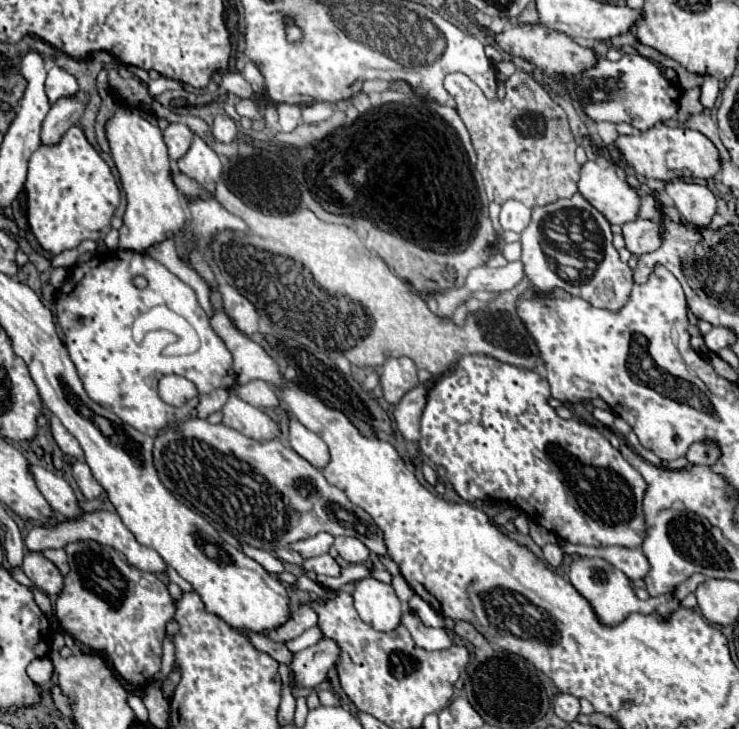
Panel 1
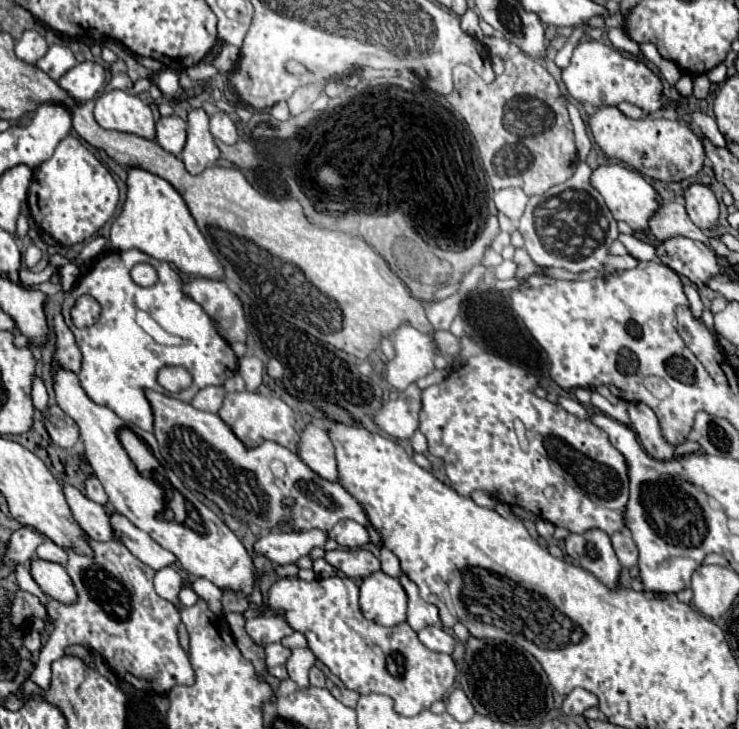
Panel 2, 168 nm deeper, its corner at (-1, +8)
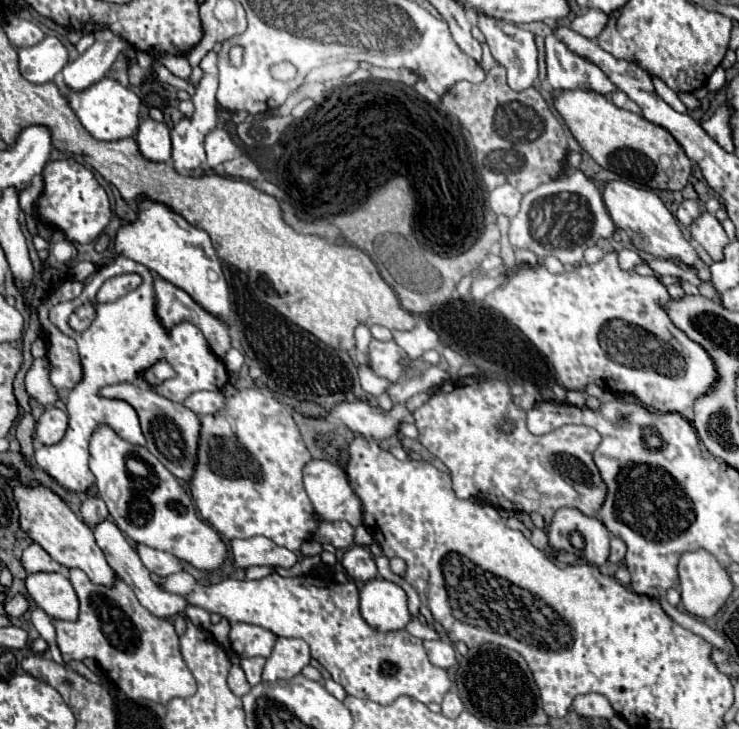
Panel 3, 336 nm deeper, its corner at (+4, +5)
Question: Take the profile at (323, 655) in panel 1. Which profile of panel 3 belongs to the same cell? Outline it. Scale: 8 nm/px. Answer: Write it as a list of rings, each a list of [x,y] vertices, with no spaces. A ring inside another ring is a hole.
[[[253,657],[253,659],[241,659],[241,669],[245,671],[247,683],[249,685],[257,685],[261,683],[261,671],[263,671],[265,659],[261,657]]]

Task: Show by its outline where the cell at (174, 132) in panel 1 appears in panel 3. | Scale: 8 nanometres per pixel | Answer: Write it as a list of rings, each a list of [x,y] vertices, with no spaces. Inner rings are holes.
[[[153,119],[141,121],[135,141],[139,145],[139,153],[147,161],[171,161],[171,137],[165,123]]]

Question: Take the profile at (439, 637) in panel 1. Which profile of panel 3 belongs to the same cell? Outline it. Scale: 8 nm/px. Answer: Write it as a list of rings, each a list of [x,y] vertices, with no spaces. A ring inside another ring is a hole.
[[[425,641],[423,645],[425,645],[425,649],[427,649],[429,661],[431,661],[435,667],[451,669],[451,667],[457,665],[455,647],[453,647],[451,643],[445,643],[445,641]]]

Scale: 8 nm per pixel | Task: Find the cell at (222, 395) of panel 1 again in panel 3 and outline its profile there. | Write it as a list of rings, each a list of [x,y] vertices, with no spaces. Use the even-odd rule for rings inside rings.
[[[197,391],[183,401],[183,405],[197,415],[217,413],[223,407],[223,403],[225,403],[225,397],[221,391]]]

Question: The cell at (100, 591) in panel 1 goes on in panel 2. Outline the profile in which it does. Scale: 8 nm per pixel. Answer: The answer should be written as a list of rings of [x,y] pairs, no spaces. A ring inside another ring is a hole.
[[[88,536],[84,538],[90,548],[94,548],[94,554],[86,556],[68,548],[66,564],[66,572],[74,582],[78,600],[74,604],[48,600],[46,608],[54,618],[56,628],[50,634],[48,644],[42,648],[30,680],[34,680],[40,688],[46,688],[52,676],[52,662],[64,656],[66,646],[80,644],[100,652],[118,678],[130,682],[134,688],[150,688],[158,694],[166,694],[176,684],[192,684],[194,672],[176,634],[180,612],[172,602],[156,594],[156,572],[142,564],[136,556],[130,556],[130,552],[116,540],[94,542]]]

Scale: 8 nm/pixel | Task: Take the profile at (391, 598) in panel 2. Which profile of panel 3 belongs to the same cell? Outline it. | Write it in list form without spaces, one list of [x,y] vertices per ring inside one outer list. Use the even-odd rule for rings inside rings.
[[[375,577],[361,589],[361,615],[377,631],[405,629],[411,615],[407,609],[407,593],[397,583]]]

